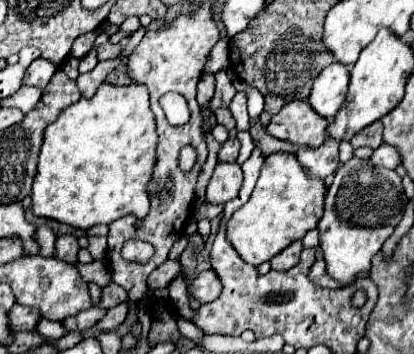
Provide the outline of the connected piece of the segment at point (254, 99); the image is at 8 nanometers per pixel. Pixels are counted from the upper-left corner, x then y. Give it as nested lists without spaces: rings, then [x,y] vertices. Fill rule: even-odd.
[[[234,80],[234,88],[236,88],[238,92],[244,92],[244,94],[246,94],[250,118],[258,118],[260,112],[262,112],[262,106],[264,106],[264,98],[262,98],[260,90],[256,90],[254,86],[248,86],[248,84],[240,82],[240,80]]]

